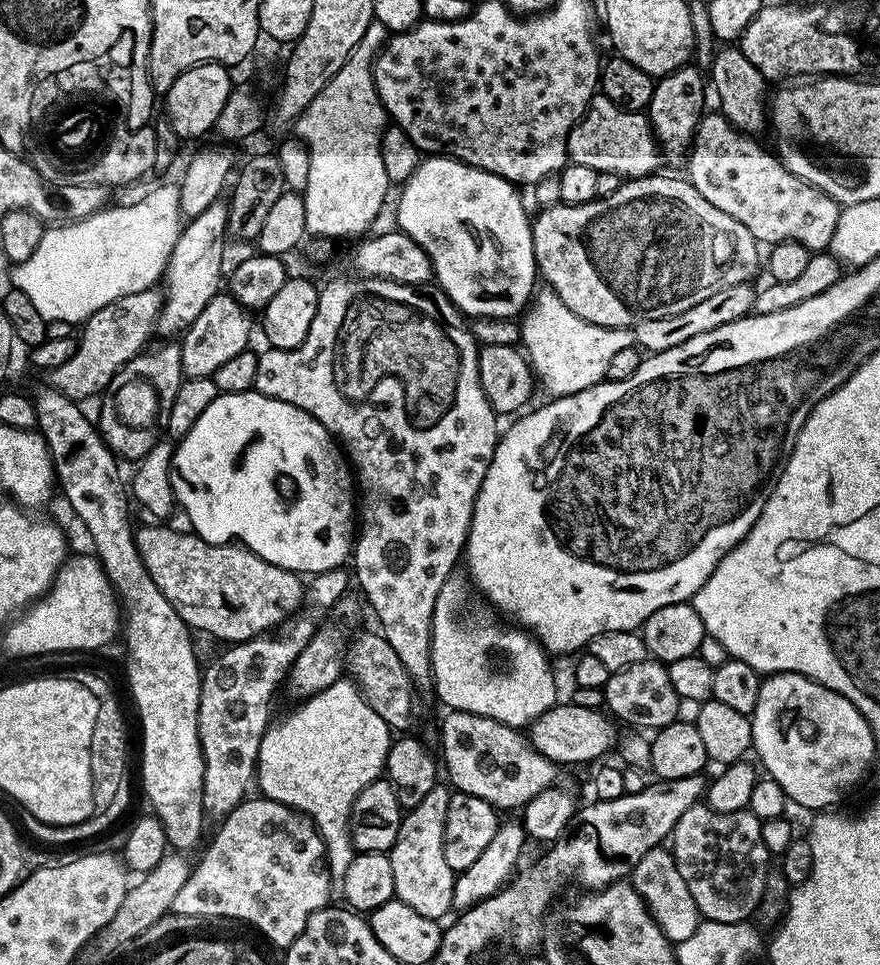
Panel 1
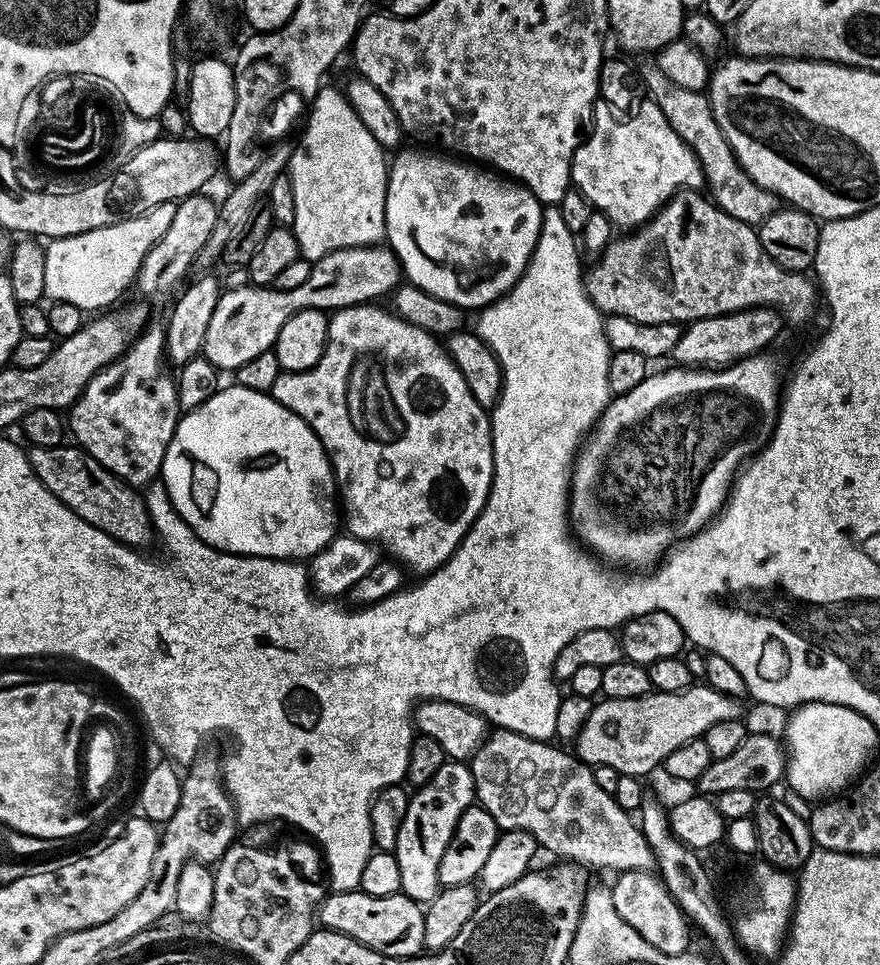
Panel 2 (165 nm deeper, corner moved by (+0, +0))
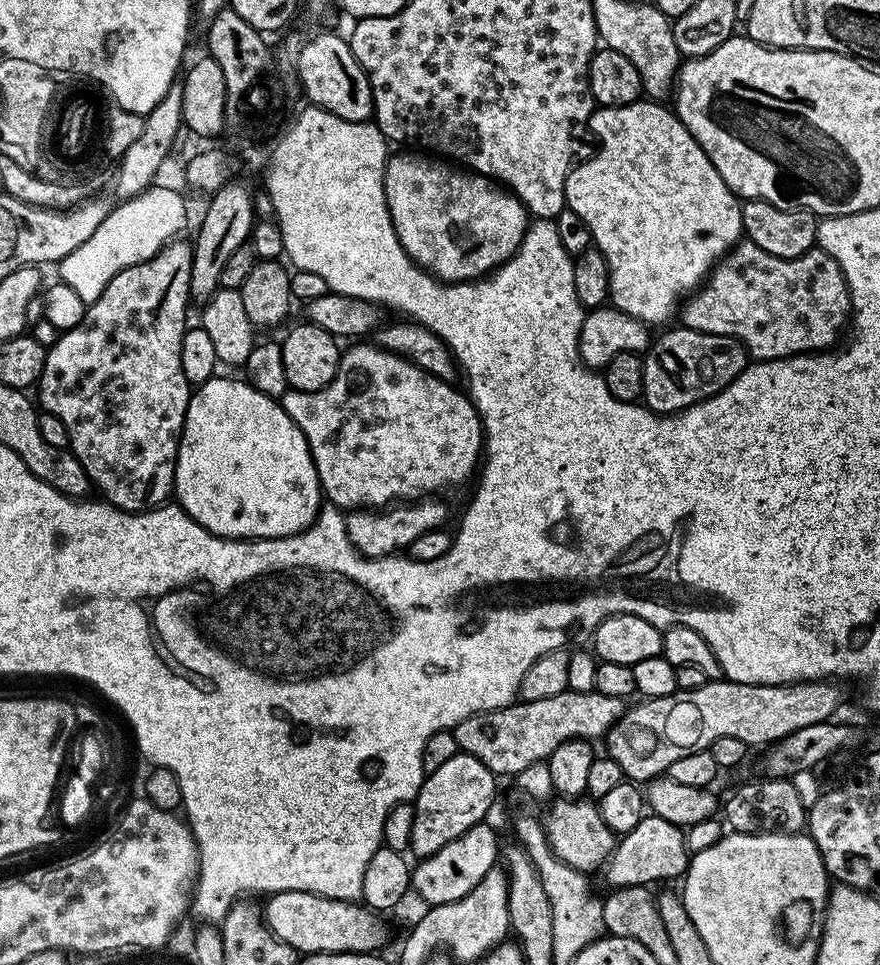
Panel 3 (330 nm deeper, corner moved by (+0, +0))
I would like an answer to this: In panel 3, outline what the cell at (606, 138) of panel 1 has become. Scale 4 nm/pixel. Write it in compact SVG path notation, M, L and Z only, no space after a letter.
M641 98L635 100L633 104L618 106L617 108L597 107L588 120L588 126L591 135L593 137L596 135L600 139L600 149L589 160L582 161L583 159L581 159L573 167L566 178L566 190L564 191L565 205L570 210L574 210L574 214L578 214L578 218L582 218L582 222L586 222L586 226L590 226L593 245L606 258L606 266L610 270L608 294L611 307L618 309L619 312L630 314L630 318L638 318L642 323L649 326L667 325L667 320L671 316L673 319L677 315L678 302L691 296L704 283L712 269L720 263L720 259L734 245L740 243L744 236L744 214L741 201L736 193L730 190L730 186L726 186L722 174L718 174L714 162L710 162L710 158L704 153L700 143L693 138L692 131L676 117L676 113L671 107L664 107L668 106L660 102L653 102L648 98Z

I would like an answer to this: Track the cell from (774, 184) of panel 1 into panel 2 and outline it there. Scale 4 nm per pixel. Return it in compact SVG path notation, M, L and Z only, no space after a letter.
M661 70L645 71L644 83L651 103L656 104L658 110L662 110L662 114L666 114L666 122L674 126L674 134L678 134L678 138L682 138L682 142L686 142L686 146L690 146L690 150L698 158L700 169L704 172L707 195L716 207L753 226L759 226L763 220L770 218L770 214L774 214L776 209L781 207L782 201L779 196L758 186L758 182L754 182L754 178L750 178L750 174L742 170L718 122L714 122L710 102L703 91L695 92L689 88L680 88L678 82L671 80Z

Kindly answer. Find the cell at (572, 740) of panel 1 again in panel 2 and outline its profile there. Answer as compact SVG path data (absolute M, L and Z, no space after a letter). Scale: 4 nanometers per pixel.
M704 682L674 694L653 690L638 698L601 701L593 703L586 726L575 738L575 755L589 766L610 766L622 776L637 778L644 778L655 768L657 771L678 746L701 739L714 722L730 722L742 716L737 697L718 694Z

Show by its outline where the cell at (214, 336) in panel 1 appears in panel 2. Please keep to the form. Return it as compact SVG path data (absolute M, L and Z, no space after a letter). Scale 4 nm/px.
M369 246L367 248L339 248L326 254L312 264L310 278L302 282L302 286L293 288L277 288L275 286L247 286L242 289L221 291L218 306L214 306L214 315L210 317L210 326L206 330L206 342L202 355L218 370L235 370L241 368L250 358L258 358L258 354L275 349L278 330L286 326L286 318L298 314L302 310L318 308L335 310L352 308L356 304L370 304L379 301L379 296L387 297L396 291L402 280L402 269L399 260L387 246Z

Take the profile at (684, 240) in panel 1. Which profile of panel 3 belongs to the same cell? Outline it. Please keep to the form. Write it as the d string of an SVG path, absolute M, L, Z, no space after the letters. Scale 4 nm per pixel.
M744 238L740 243L734 245L720 259L720 263L712 269L710 275L705 279L704 283L683 301L682 307L678 312L678 320L685 328L693 328L698 332L705 332L712 335L726 335L732 339L739 340L753 361L758 360L781 360L787 356L803 356L813 352L826 352L833 347L832 344L840 336L840 331L845 331L846 325L850 320L852 312L852 294L848 290L848 284L844 280L842 270L838 266L838 262L834 262L834 258L830 254L826 254L819 246L814 246L806 254L802 254L798 258L791 260L790 258L778 258L774 254L766 254L766 250L762 250L762 246L758 246L753 240Z

